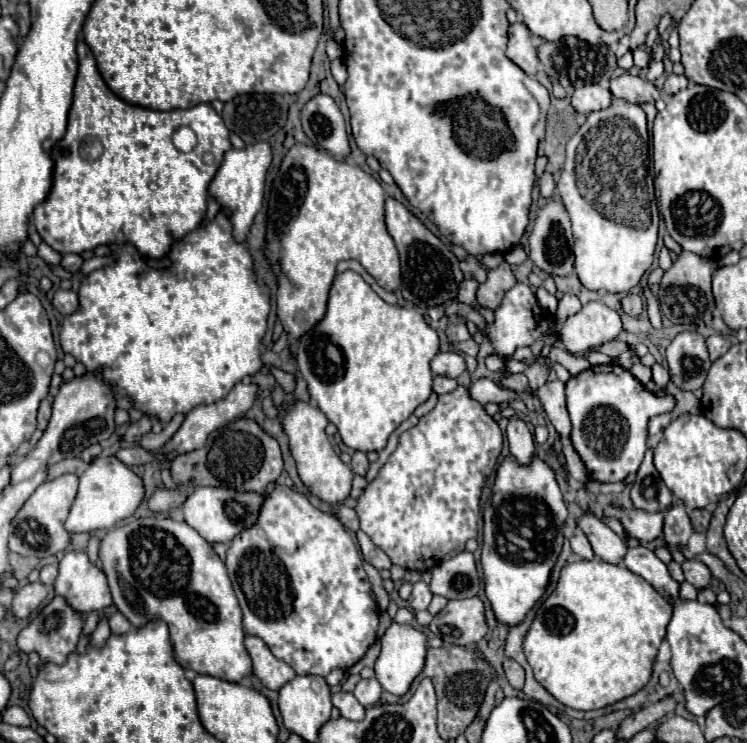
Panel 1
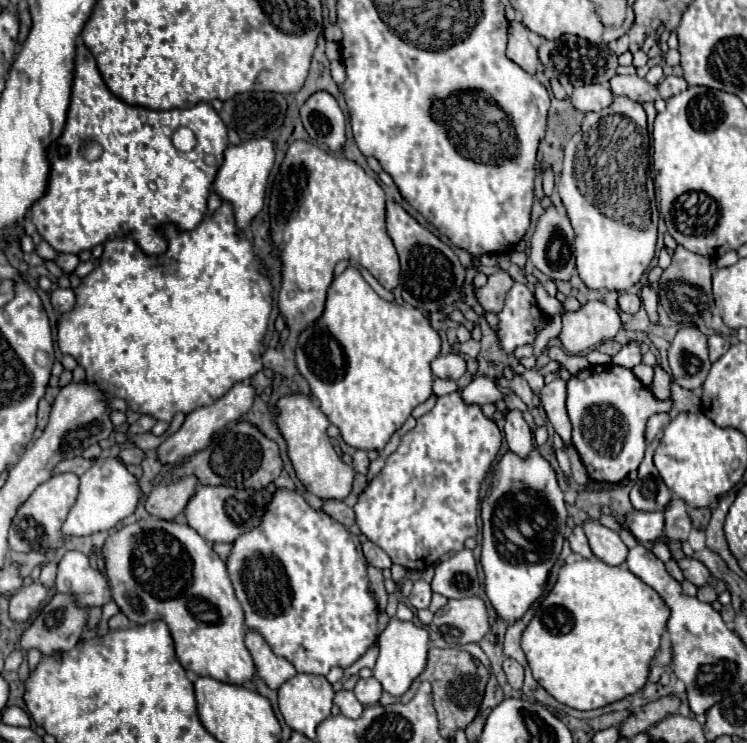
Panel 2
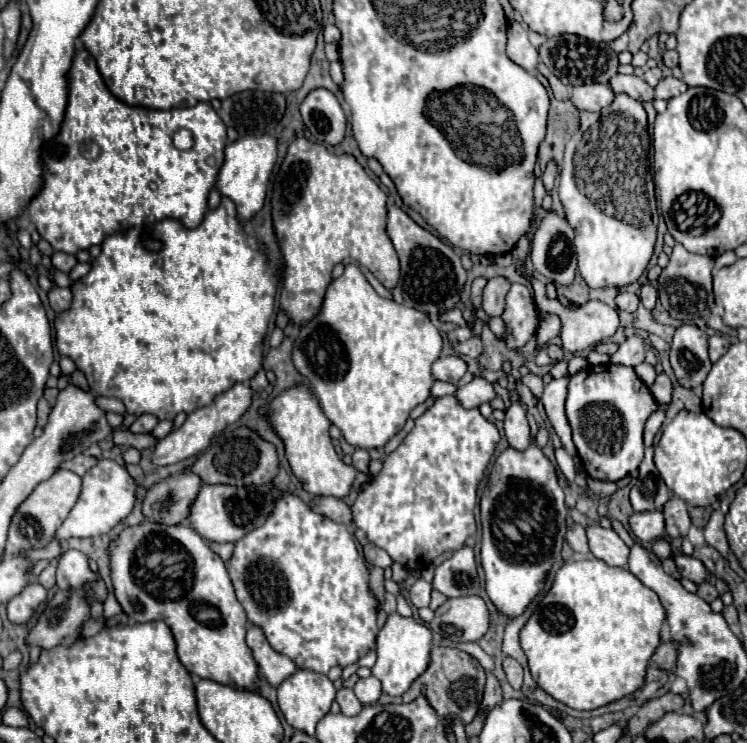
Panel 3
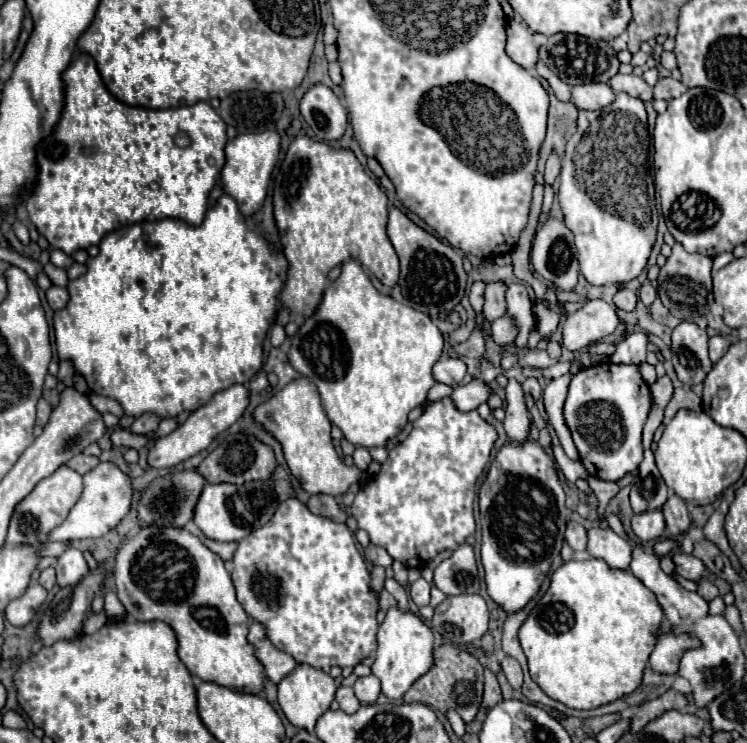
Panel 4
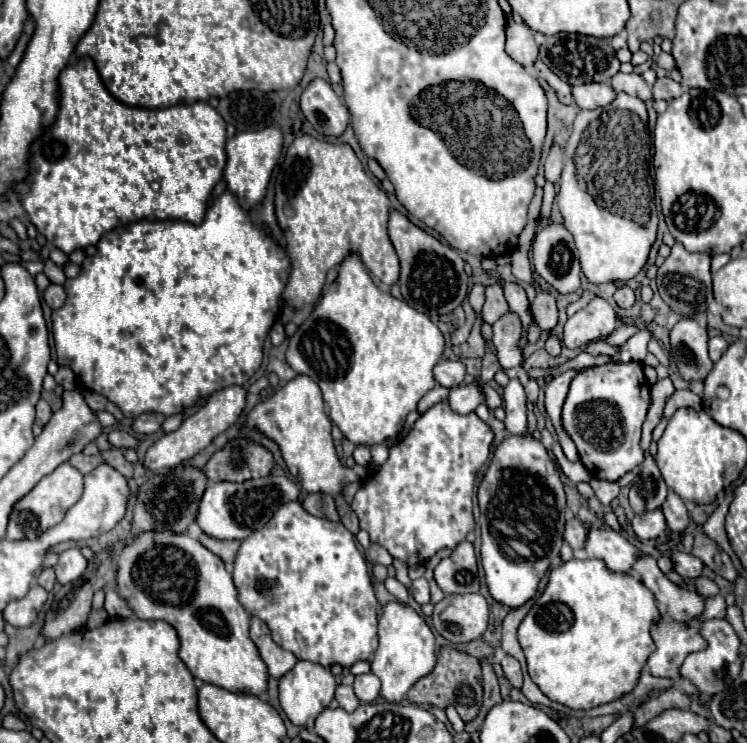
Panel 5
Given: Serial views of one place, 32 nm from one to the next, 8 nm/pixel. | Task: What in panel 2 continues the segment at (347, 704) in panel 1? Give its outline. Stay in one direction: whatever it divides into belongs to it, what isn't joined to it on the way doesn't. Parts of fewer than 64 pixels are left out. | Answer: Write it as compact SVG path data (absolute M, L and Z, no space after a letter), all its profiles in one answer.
M338 690L336 696L334 696L334 704L338 704L342 714L348 716L348 718L358 718L364 710L364 706L356 700L352 690Z

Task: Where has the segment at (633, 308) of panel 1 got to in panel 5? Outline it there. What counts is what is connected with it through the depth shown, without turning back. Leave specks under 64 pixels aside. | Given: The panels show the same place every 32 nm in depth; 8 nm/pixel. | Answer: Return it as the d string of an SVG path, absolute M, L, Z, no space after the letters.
M622 284L622 286L618 286L618 290L614 294L614 300L618 302L620 308L630 308L634 304L636 296L634 296L634 290L632 288L628 288L626 284Z

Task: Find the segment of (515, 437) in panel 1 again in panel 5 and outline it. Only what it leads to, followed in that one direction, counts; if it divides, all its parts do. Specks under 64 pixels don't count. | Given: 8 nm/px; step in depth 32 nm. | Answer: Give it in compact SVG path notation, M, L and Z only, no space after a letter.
M512 378L504 388L504 410L506 410L506 430L508 434L526 432L526 392L518 378Z

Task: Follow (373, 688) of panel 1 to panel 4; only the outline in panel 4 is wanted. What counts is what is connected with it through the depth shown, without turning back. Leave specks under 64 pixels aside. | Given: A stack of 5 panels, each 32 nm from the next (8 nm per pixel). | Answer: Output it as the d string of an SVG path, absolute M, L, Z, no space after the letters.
M372 674L370 676L362 676L354 684L354 692L356 692L356 698L360 702L372 704L380 696L380 680L376 676L372 676Z

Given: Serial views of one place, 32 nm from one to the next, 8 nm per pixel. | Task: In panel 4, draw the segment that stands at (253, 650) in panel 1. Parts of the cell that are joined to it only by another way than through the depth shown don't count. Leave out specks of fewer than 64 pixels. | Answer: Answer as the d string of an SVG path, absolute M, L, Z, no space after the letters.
M252 620L250 622L250 634L248 634L248 640L252 642L252 646L256 648L256 656L258 660L264 664L264 670L266 670L266 676L272 680L272 682L280 682L286 674L290 674L296 666L296 660L288 654L288 652L282 652L278 650L266 636L266 628Z

